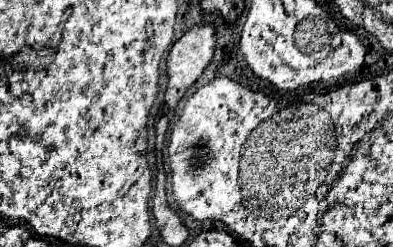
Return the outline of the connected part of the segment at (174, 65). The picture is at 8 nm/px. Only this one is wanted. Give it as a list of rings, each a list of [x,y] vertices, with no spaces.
[[[211,25],[189,29],[177,39],[167,55],[167,89],[163,107],[175,109],[177,101],[197,81],[215,51],[215,31]]]

